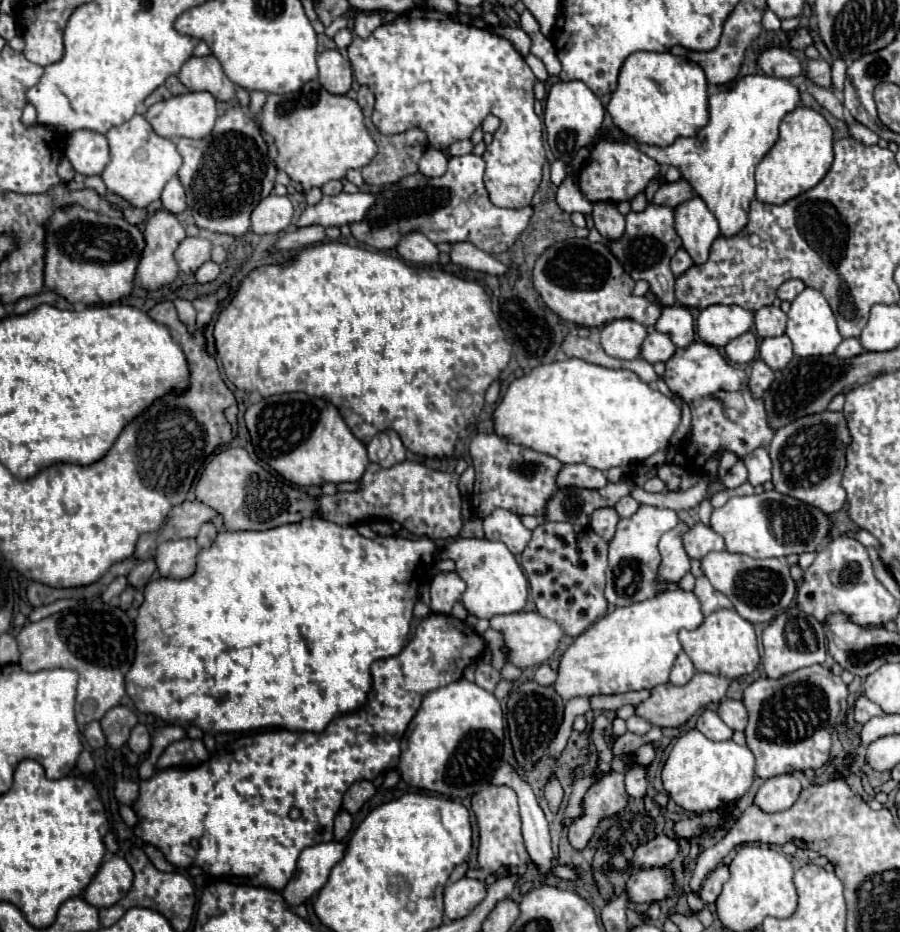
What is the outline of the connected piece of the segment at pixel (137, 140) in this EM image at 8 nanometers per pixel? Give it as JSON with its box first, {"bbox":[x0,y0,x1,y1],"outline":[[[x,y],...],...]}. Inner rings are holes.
{"bbox":[102,113,182,207],"outline":[[[136,113],[120,127],[112,127],[106,137],[110,143],[110,163],[102,171],[102,181],[106,187],[128,199],[134,207],[146,207],[148,203],[160,199],[164,185],[176,177],[182,165],[182,157],[176,151],[176,145],[170,139],[154,133],[152,125],[142,113]]]}

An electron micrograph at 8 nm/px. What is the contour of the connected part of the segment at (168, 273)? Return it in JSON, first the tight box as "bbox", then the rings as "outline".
{"bbox":[136,209,186,289],"outline":[[[160,209],[146,221],[144,239],[146,239],[146,247],[144,247],[144,253],[142,253],[138,271],[136,271],[136,285],[144,287],[144,289],[158,289],[162,285],[172,283],[178,275],[178,265],[176,265],[176,259],[174,259],[174,251],[186,239],[182,223],[178,221],[178,217],[174,213],[168,213],[164,209]]]}

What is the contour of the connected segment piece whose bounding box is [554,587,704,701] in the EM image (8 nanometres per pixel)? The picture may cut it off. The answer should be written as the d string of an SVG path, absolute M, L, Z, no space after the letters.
M680 587L636 605L616 607L572 641L558 665L554 689L564 701L568 701L580 695L612 695L652 689L654 685L668 683L670 669L682 649L678 631L696 629L702 625L702 621L704 615L698 597Z

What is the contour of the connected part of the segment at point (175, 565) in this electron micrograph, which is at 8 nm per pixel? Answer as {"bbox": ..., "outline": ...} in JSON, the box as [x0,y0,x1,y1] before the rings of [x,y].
{"bbox":[156,539,200,579],"outline":[[[194,539],[164,541],[156,551],[156,565],[162,577],[186,579],[196,569],[196,555],[200,547]]]}

